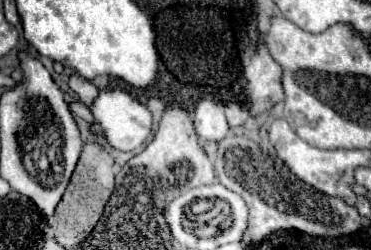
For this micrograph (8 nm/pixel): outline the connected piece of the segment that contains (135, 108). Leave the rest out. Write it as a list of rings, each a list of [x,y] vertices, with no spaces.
[[[119,87],[111,89],[111,91],[101,91],[99,97],[89,105],[89,111],[93,115],[91,133],[101,135],[109,147],[119,149],[119,151],[139,149],[145,143],[145,139],[151,131],[151,113],[149,113],[149,109],[143,103],[139,103],[131,93],[127,93]]]

